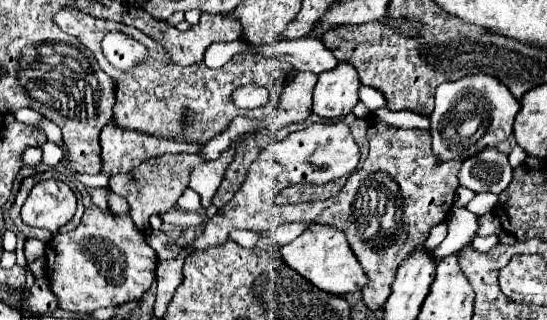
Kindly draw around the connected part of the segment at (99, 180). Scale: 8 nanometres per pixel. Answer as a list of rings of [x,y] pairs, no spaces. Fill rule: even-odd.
[[[70,169],[72,173],[75,175],[76,179],[79,180],[81,183],[86,185],[87,187],[92,188],[102,188],[108,186],[109,175],[104,175],[103,173],[98,174],[81,174],[74,169]]]

